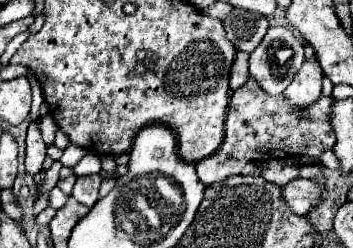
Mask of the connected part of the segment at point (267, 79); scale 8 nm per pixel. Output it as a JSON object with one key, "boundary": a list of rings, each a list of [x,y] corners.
{"boundary":[[[270,27],[262,43],[256,47],[254,53],[250,53],[248,59],[250,75],[256,77],[256,81],[268,95],[282,93],[290,85],[292,77],[298,73],[302,63],[304,63],[304,45],[288,27]]]}

